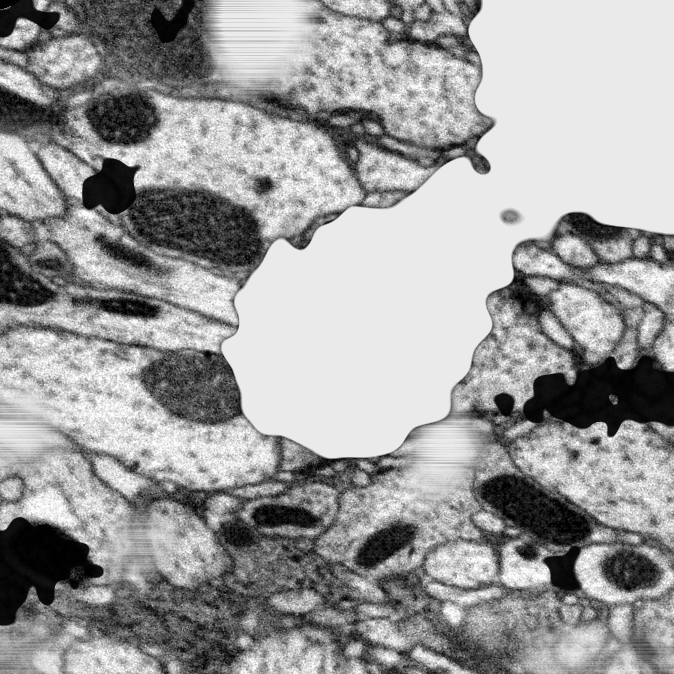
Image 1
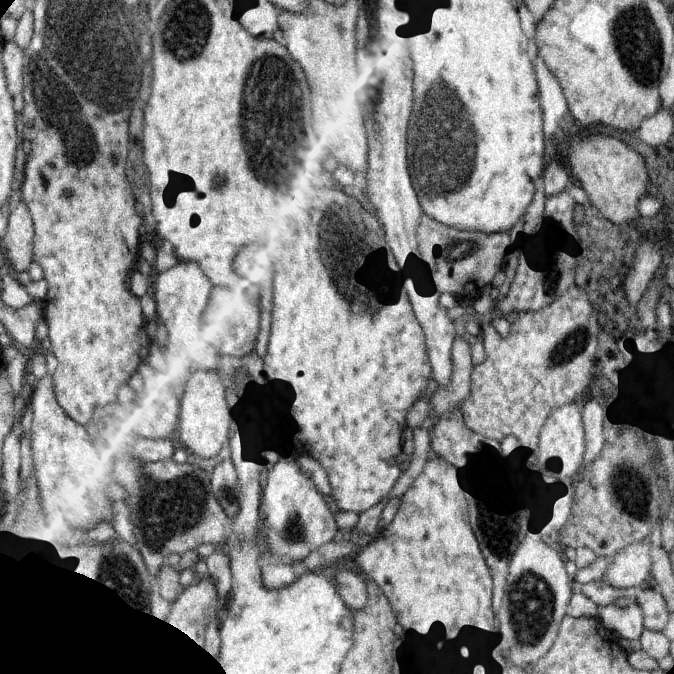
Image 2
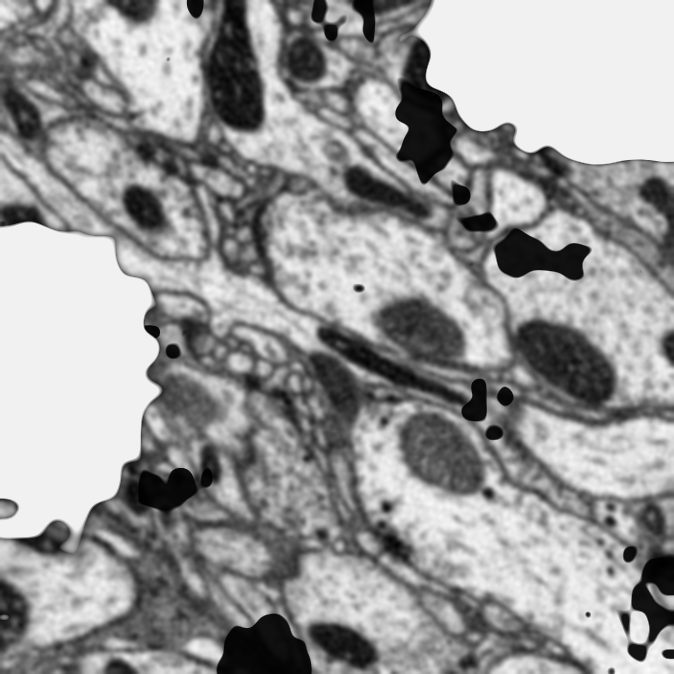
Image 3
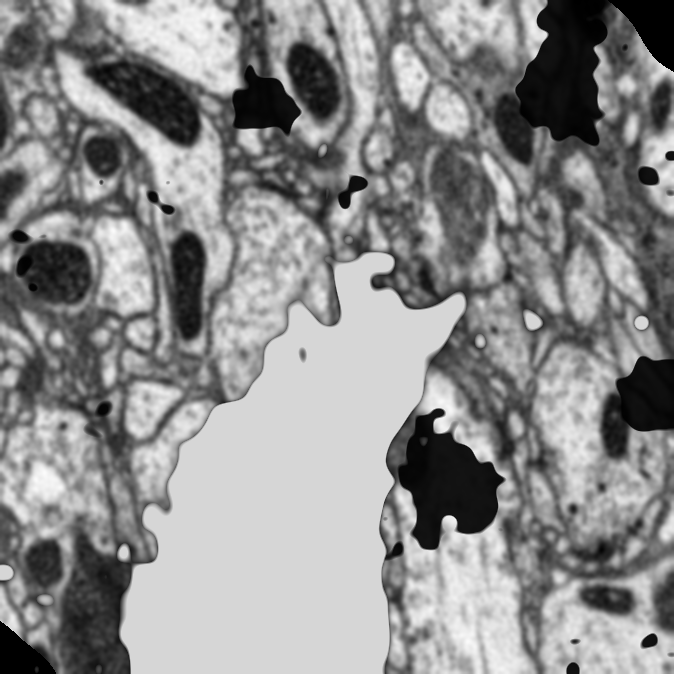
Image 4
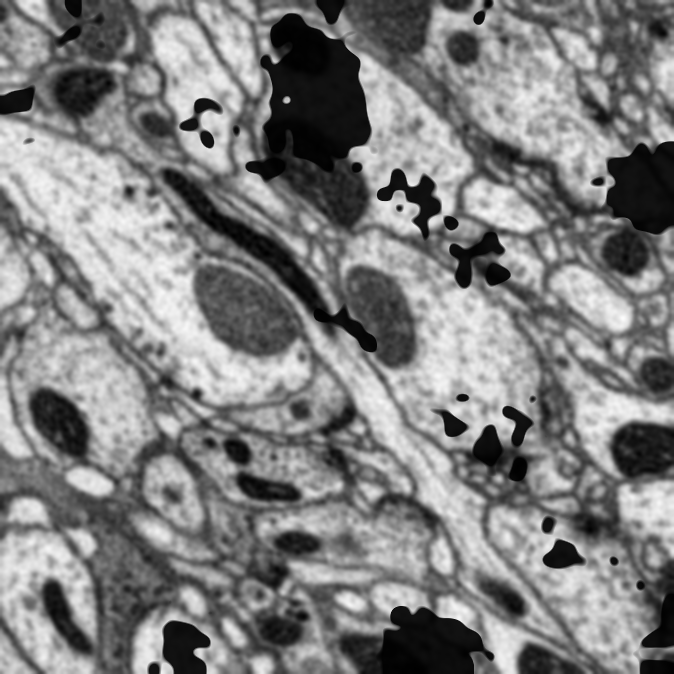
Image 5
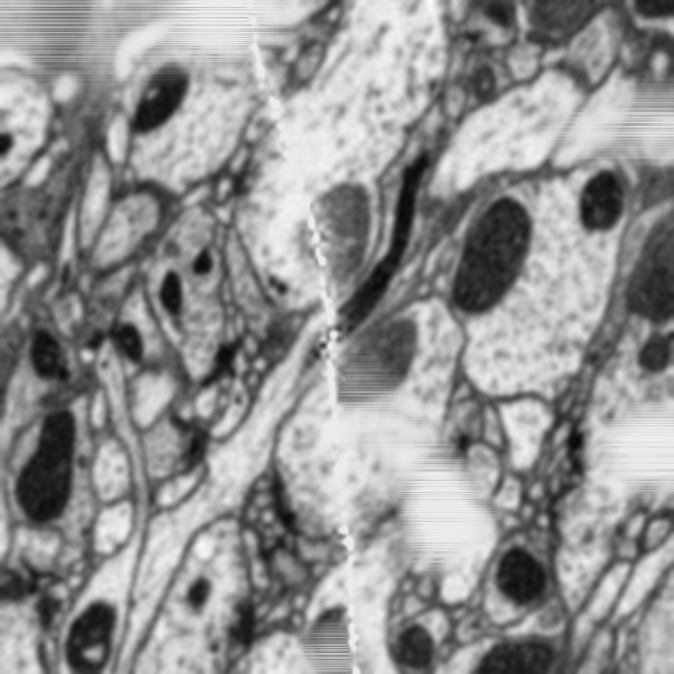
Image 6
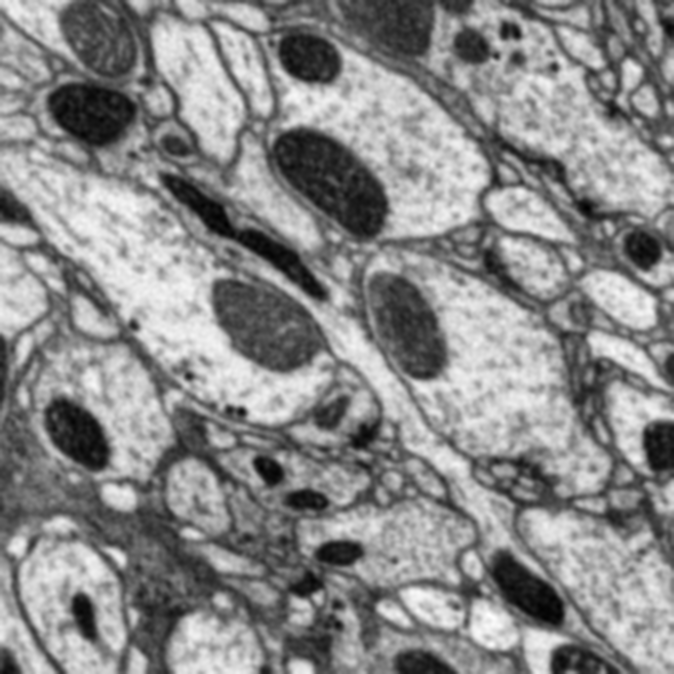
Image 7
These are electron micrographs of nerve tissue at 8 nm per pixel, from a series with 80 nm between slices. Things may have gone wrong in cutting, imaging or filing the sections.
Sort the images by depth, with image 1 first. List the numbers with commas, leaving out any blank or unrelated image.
1, 2, 7, 5, 6, 3, 4

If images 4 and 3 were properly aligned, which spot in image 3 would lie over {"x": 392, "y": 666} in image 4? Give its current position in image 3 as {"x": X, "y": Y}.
{"x": 646, "y": 539}

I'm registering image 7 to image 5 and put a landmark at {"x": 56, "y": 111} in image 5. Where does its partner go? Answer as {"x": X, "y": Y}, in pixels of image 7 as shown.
{"x": 67, "y": 132}

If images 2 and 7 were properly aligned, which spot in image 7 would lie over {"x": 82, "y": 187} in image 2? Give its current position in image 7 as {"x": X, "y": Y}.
{"x": 501, "y": 67}

